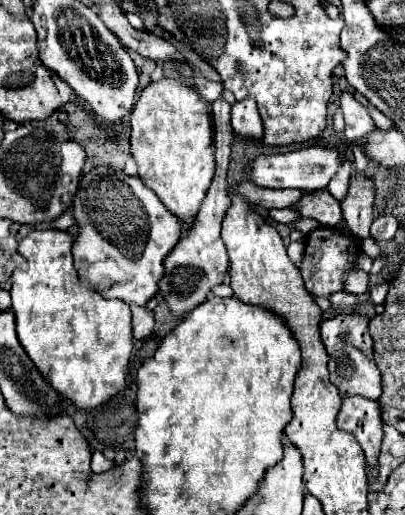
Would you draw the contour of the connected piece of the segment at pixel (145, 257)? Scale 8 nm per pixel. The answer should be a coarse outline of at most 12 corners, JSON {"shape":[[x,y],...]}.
{"shape":[[97,168],[73,200],[81,284],[145,306],[179,220]]}

